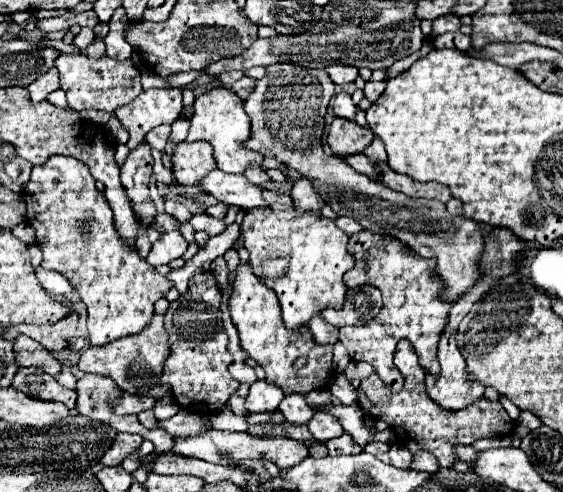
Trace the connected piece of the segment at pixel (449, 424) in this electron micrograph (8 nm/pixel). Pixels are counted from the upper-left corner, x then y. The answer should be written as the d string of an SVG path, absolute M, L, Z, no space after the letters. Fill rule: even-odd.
M399 340L395 366L405 378L405 386L399 392L391 392L383 382L379 382L379 376L369 376L357 388L357 402L363 412L375 420L387 422L397 440L403 440L401 446L411 450L411 454L419 450L431 452L439 460L441 468L451 468L459 460L455 446L471 446L481 438L507 436L515 430L515 422L509 418L505 408L499 402L491 402L487 398L481 398L477 404L471 404L471 408L465 408L463 412L443 412L443 408L439 408L425 392L425 370L419 366L417 354L409 340Z

